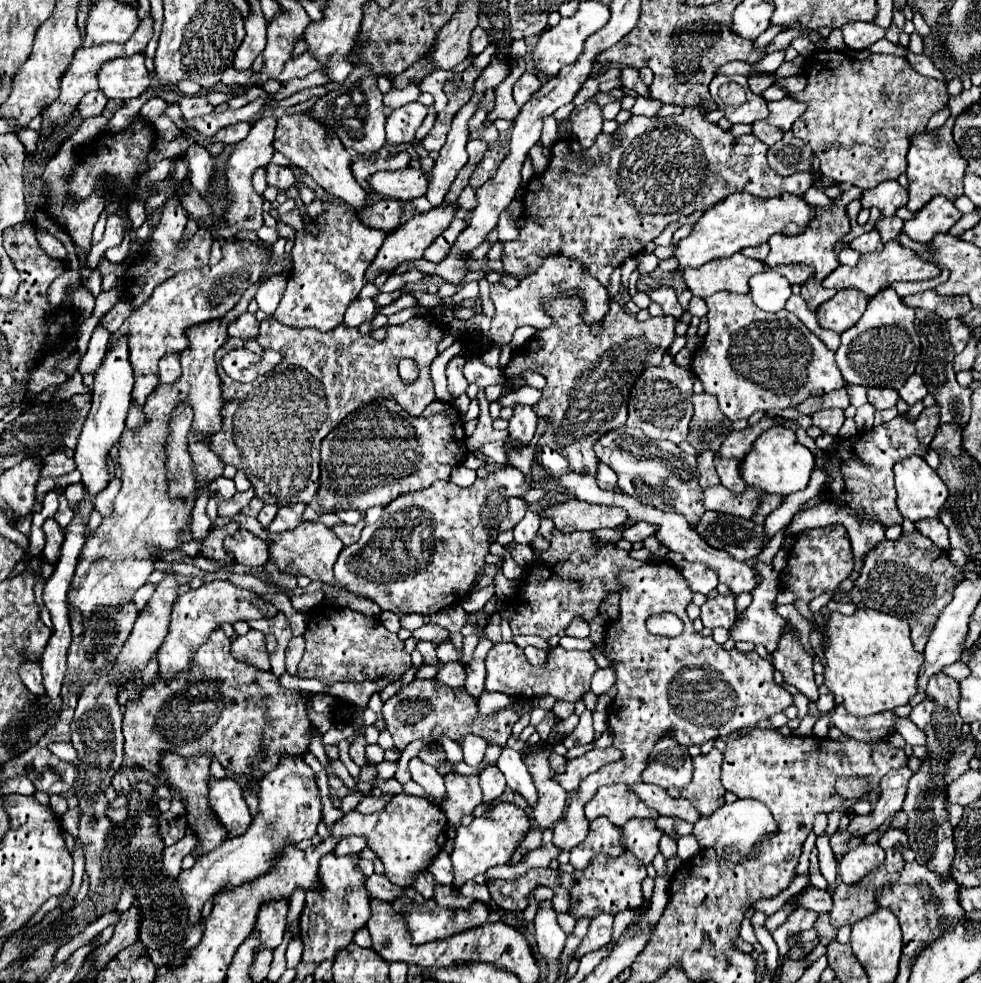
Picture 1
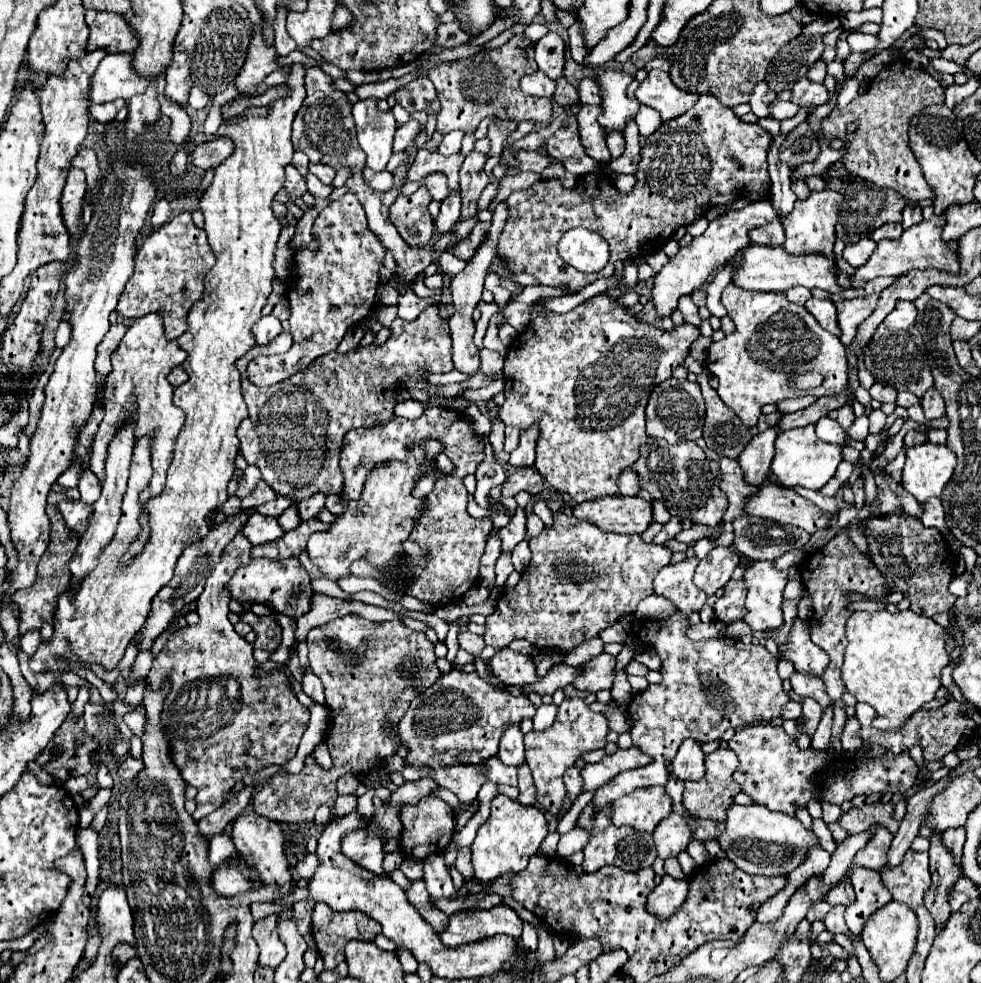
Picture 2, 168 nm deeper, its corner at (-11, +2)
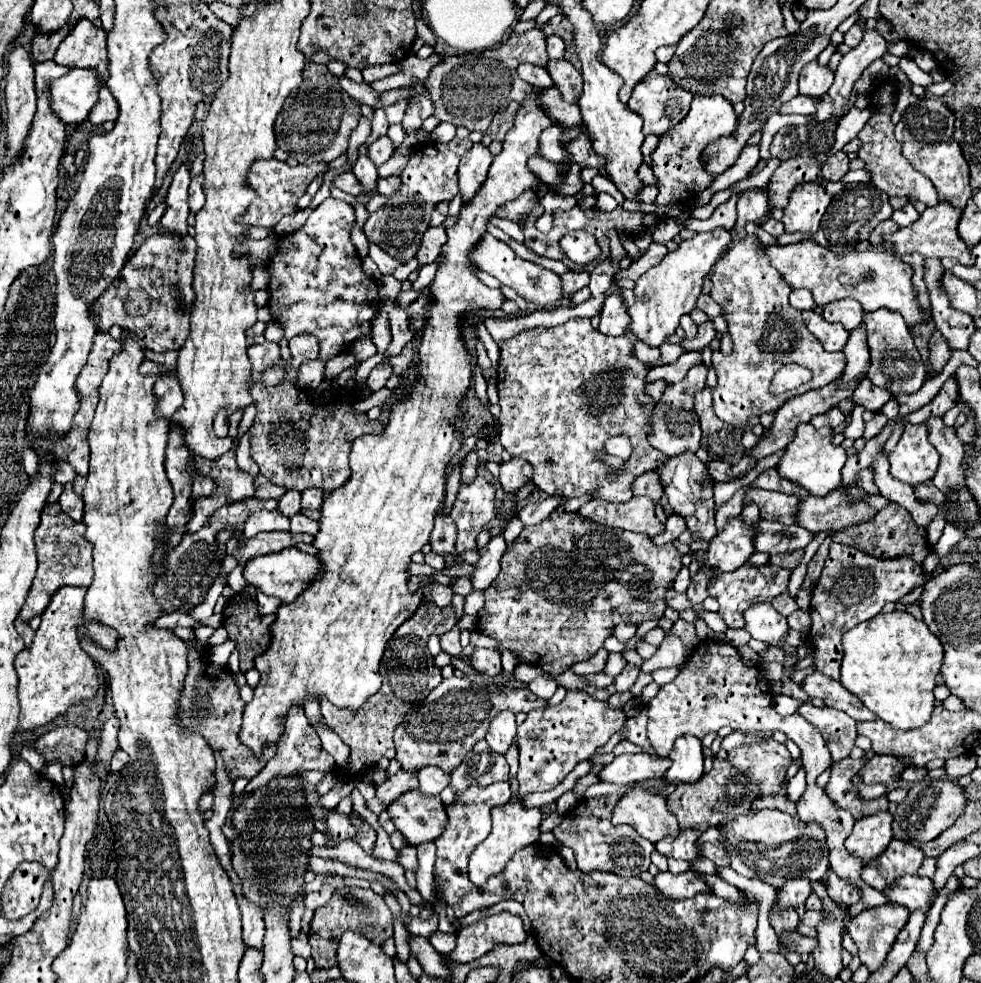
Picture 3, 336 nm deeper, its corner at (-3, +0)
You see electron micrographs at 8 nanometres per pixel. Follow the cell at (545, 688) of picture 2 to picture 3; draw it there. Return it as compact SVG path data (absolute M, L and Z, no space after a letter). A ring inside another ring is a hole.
M587 674L583 678L585 678L585 682L593 684L595 688L605 688L605 686L613 684L613 678L611 676L605 676L605 674Z

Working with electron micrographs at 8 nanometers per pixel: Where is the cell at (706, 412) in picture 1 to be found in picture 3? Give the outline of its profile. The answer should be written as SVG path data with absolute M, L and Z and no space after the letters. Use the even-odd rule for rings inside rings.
M709 388L697 392L695 412L699 416L701 430L703 430L701 446L709 452L709 456L713 460L721 460L721 462L727 460L727 464L737 464L745 456L745 448L741 444L743 432L715 416Z

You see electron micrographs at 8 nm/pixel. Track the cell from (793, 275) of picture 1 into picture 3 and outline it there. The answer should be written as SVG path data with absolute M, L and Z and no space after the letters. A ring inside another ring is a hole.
M803 240L789 246L765 246L767 258L771 260L771 266L783 276L783 280L791 288L807 288L813 294L813 300L817 306L825 306L835 300L853 298L857 300L863 310L879 310L889 308L899 312L907 326L913 326L923 320L923 314L917 306L917 298L913 292L911 276L913 270L903 260L895 258L891 252L847 252L847 254L835 254L829 248L817 244L815 240ZM871 272L873 278L869 282L857 284L857 278Z

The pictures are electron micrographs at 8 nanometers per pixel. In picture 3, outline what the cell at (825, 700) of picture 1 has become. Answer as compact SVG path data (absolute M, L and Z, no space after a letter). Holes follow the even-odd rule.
M833 542L819 582L815 584L809 610L813 622L807 634L807 642L815 648L813 664L819 668L819 672L827 674L833 680L839 680L839 666L843 658L841 636L853 626L879 614L887 602L897 602L915 586L925 584L925 580L927 576L923 574L921 566L917 566L911 558L877 560L865 552L859 552L857 548Z

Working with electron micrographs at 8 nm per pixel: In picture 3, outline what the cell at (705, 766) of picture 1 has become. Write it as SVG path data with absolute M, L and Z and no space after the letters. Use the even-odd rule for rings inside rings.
M721 750L719 754L715 754L713 768L707 774L703 774L695 784L679 784L675 792L667 798L667 804L669 810L677 816L681 828L695 828L705 832L709 826L719 826L721 822L729 822L741 814L749 814L751 800L755 800L757 796L757 784L747 782L741 774L733 774L733 768L725 760L725 750Z

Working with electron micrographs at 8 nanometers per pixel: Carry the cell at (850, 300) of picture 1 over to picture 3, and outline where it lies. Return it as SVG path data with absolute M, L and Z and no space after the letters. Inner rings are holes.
M837 300L825 306L823 318L829 322L843 324L845 330L853 330L863 322L863 308L855 300Z

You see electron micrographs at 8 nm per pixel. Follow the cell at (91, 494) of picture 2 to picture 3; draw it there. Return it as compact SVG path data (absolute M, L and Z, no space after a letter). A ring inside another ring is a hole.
M59 462L53 480L59 484L67 484L67 482L75 482L75 478L77 478L77 472L67 462Z

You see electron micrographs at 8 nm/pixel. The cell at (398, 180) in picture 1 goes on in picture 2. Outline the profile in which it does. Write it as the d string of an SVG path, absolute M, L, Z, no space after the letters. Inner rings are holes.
M363 170L363 180L367 182L367 186L371 186L373 190L381 190L387 192L393 188L393 174L383 170L383 172L375 172L375 170Z

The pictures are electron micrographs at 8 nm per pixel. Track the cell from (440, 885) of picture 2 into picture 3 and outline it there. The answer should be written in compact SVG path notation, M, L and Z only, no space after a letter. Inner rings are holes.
M405 844L405 846L399 850L399 864L401 864L405 870L417 872L417 850L415 850L415 846Z

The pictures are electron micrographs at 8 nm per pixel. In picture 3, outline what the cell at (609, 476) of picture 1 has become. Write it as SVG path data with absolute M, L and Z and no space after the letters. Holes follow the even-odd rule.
M645 472L641 476L635 478L633 486L631 486L635 496L649 496L655 504L661 500L661 484L659 484L659 476L655 472Z

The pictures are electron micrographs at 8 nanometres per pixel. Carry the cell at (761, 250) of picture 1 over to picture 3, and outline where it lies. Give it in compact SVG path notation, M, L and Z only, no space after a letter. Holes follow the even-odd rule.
M747 190L737 202L737 222L733 226L735 232L743 232L749 222L759 222L767 218L769 198L761 190Z

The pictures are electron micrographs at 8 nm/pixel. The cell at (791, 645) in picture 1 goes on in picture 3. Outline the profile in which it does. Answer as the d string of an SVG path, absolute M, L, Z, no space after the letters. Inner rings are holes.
M803 702L799 714L823 734L827 748L831 750L833 762L839 762L849 756L857 738L855 720L851 720L851 716L835 708L817 708L811 702Z

